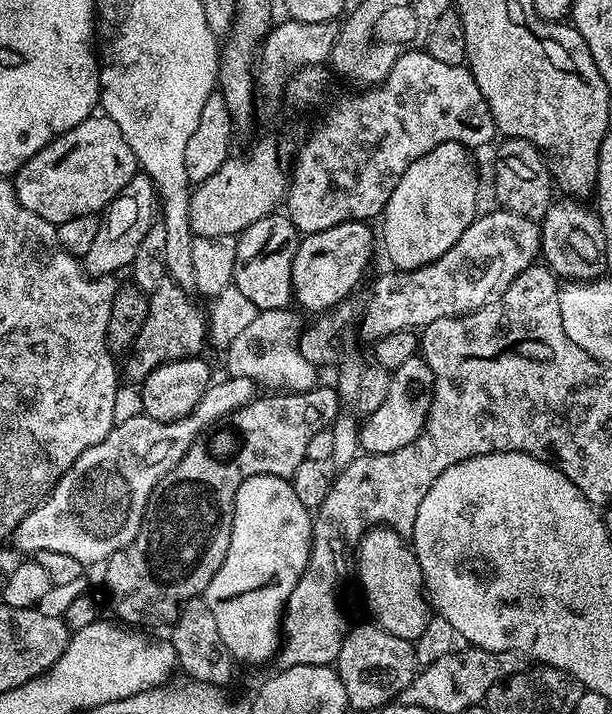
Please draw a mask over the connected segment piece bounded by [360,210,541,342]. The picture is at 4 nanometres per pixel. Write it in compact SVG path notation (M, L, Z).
M507 210L495 211L488 212L485 216L484 213L477 215L462 238L458 238L458 242L454 242L454 246L450 246L450 250L446 250L442 258L409 272L387 270L373 282L372 289L368 292L368 301L364 304L364 317L360 320L360 332L368 342L374 342L398 330L422 330L430 322L438 322L438 318L470 314L486 306L491 300L497 300L506 286L510 286L510 282L514 282L514 278L522 274L522 270L537 263L541 255L539 223Z

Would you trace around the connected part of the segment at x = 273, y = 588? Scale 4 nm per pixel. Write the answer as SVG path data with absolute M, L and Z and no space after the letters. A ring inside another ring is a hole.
M251 476L242 482L242 486L238 486L230 525L230 550L226 550L226 558L222 566L218 566L218 574L210 578L210 586L206 586L203 594L233 661L264 664L275 657L282 643L284 607L288 605L288 596L298 586L300 575L308 565L308 555L312 549L312 517L310 509L302 506L298 494L294 494L291 479Z

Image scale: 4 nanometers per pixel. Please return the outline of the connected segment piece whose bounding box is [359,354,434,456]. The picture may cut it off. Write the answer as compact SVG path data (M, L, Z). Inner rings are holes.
M419 354L409 358L403 366L398 366L398 370L392 373L390 394L386 394L386 402L382 402L378 410L367 413L365 420L368 421L359 425L361 449L377 456L402 450L402 446L410 446L410 442L414 442L414 438L418 438L418 434L424 429L432 401L433 382L434 374Z

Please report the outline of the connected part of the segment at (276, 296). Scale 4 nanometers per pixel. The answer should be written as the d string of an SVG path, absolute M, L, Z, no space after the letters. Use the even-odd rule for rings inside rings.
M286 214L258 218L254 226L236 237L233 285L254 302L259 311L287 308L293 303L292 271L302 234Z

